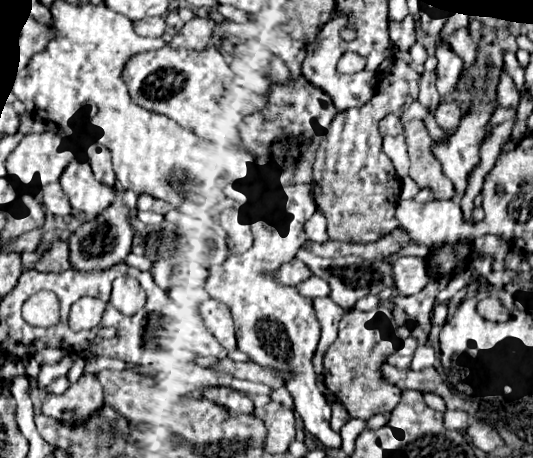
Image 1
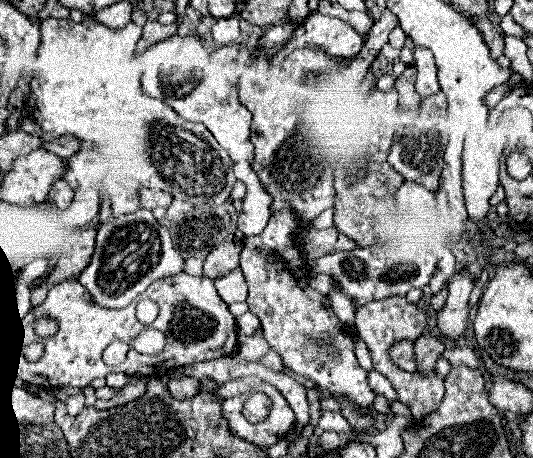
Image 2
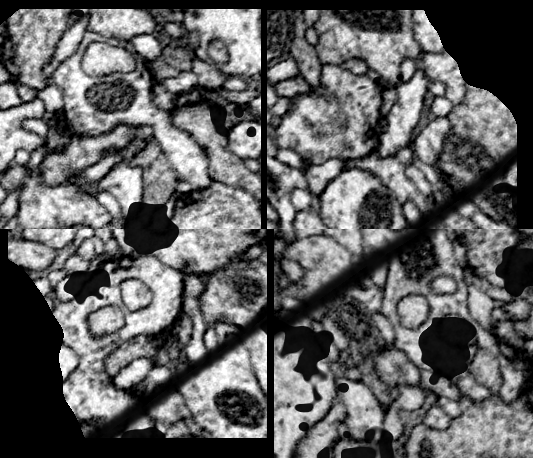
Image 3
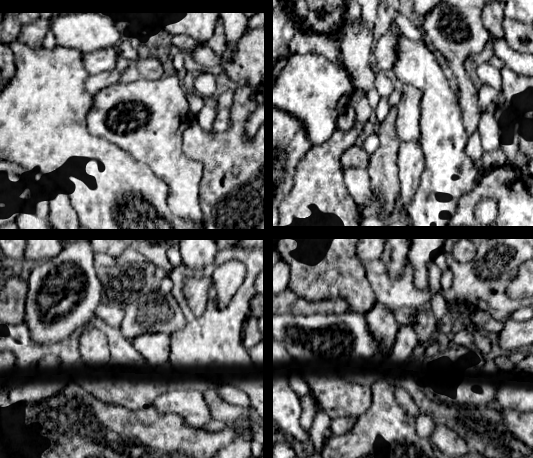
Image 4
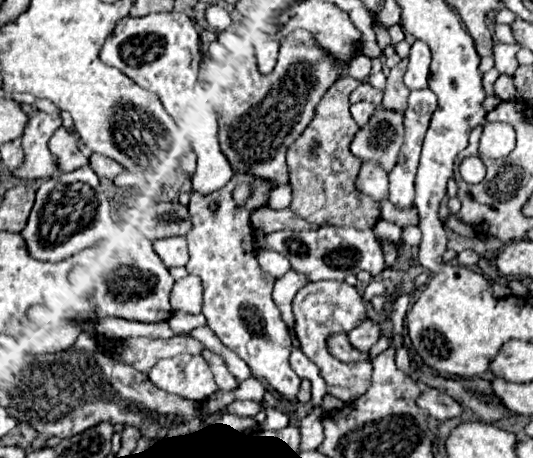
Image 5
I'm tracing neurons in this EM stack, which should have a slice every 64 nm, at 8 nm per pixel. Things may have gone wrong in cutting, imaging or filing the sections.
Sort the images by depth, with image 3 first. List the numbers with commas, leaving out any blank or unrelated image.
3, 1, 4, 5, 2

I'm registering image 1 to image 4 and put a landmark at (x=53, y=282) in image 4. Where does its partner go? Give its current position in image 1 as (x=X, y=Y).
(x=91, y=235)

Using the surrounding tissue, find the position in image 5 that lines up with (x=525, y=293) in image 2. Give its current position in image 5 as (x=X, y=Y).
(x=463, y=298)

